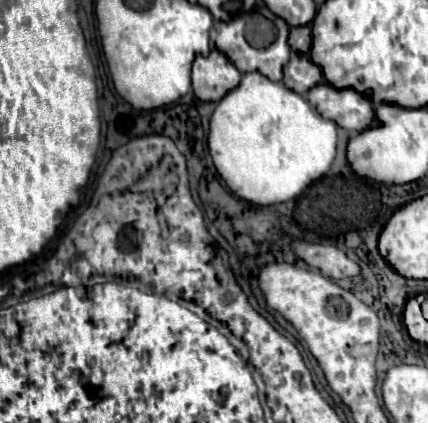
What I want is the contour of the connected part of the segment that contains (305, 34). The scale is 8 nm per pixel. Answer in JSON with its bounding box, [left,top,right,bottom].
[288,27,312,55]

